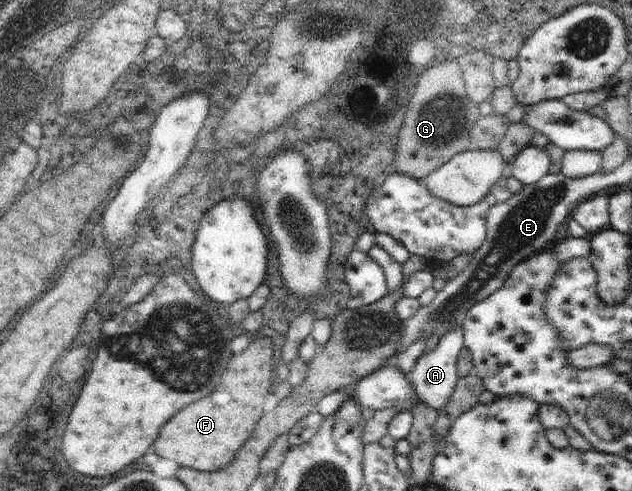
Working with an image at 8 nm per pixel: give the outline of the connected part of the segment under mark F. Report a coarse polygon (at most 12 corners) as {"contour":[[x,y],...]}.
{"contour":[[273,341],[229,360],[215,392],[159,432],[163,458],[229,465],[261,418]]}

